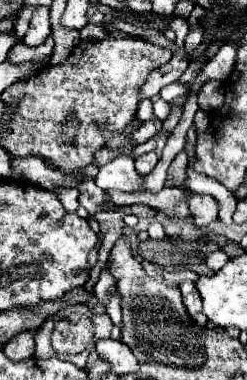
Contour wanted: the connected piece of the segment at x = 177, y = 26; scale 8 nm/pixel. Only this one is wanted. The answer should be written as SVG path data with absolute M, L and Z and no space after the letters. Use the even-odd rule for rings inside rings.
M174 17L171 20L169 27L174 31L176 35L175 43L177 47L178 45L183 45L184 47L184 42L189 32L188 21L180 17Z

